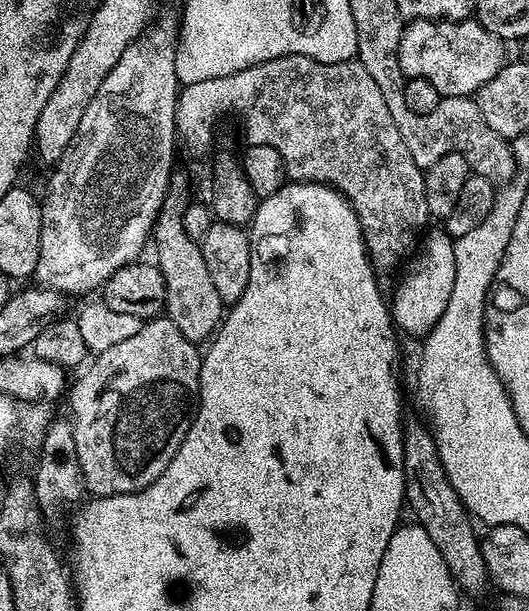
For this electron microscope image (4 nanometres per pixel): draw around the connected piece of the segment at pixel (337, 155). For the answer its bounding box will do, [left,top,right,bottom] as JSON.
[175,53,429,270]

